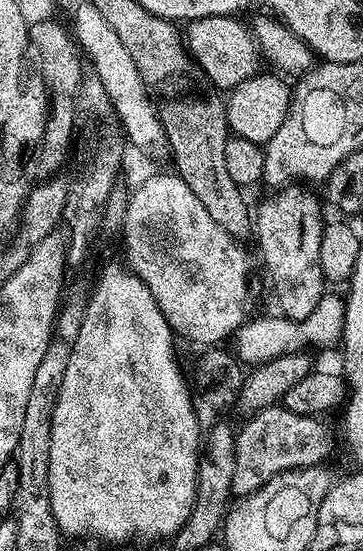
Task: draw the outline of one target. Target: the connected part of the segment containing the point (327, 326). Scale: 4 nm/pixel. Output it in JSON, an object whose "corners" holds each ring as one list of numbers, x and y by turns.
{"corners":[[330,291,320,299,316,311,312,311,312,315,308,315,303,321,293,321,281,315,258,318,255,316,253,319,245,321,234,332,232,353,243,366,257,367,276,359,280,355,309,350,311,348,309,345,315,345,318,349,326,349,329,345,337,346,342,339,345,310,345,300]]}

